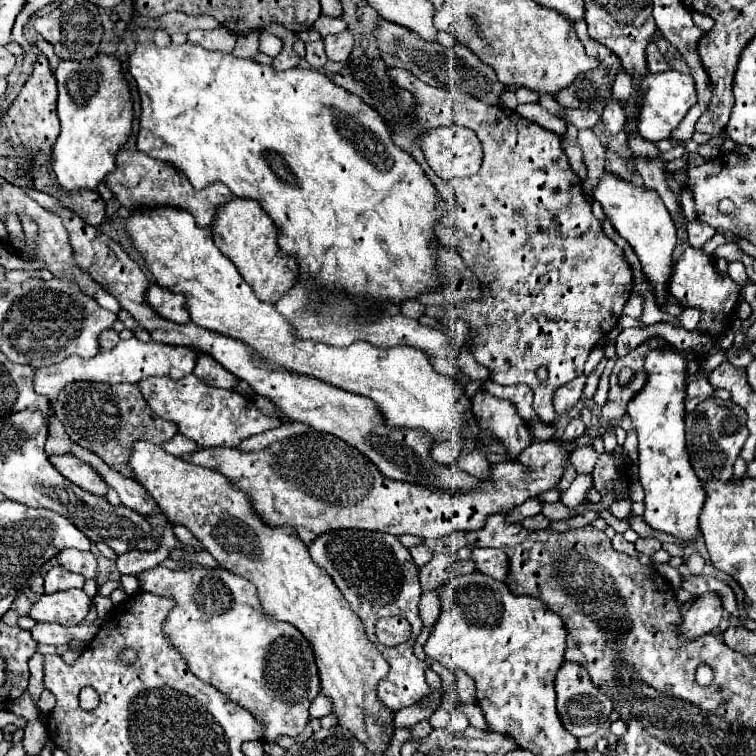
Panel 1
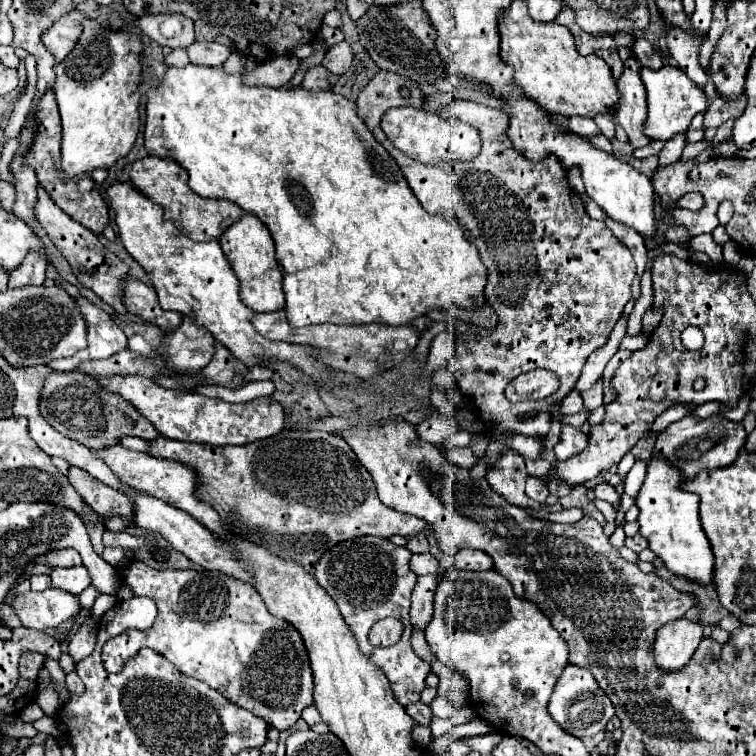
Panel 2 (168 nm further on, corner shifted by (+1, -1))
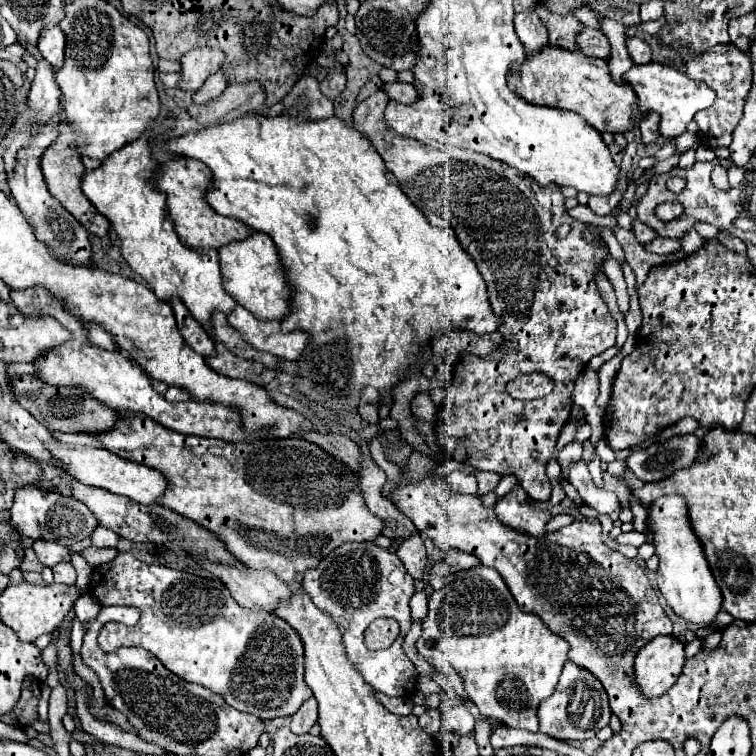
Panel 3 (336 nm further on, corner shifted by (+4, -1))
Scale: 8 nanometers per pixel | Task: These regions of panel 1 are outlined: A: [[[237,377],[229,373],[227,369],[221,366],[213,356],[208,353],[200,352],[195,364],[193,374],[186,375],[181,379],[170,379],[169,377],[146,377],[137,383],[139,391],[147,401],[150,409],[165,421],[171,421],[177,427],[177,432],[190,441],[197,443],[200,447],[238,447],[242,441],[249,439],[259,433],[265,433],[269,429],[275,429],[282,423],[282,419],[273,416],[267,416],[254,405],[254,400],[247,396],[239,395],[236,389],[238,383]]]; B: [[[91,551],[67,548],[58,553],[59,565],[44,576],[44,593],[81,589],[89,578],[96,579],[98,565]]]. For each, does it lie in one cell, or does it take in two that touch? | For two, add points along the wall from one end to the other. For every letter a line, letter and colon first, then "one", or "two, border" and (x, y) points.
A: two, border (193, 374), (206, 384), (233, 390)
B: two, border (59, 564), (72, 572), (80, 573), (86, 578)

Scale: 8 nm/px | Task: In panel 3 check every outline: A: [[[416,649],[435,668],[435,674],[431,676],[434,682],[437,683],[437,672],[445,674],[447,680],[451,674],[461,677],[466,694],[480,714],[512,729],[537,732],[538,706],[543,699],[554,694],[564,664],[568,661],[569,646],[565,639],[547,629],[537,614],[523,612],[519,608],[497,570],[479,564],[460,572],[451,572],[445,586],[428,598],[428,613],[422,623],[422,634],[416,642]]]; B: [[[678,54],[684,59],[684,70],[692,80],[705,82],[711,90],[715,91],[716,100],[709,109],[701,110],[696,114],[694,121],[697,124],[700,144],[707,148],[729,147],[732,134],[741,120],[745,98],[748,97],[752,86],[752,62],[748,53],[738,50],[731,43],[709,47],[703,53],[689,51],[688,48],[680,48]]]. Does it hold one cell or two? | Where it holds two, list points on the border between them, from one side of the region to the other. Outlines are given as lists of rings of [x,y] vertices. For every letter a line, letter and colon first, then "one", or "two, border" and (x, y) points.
A: one
B: one

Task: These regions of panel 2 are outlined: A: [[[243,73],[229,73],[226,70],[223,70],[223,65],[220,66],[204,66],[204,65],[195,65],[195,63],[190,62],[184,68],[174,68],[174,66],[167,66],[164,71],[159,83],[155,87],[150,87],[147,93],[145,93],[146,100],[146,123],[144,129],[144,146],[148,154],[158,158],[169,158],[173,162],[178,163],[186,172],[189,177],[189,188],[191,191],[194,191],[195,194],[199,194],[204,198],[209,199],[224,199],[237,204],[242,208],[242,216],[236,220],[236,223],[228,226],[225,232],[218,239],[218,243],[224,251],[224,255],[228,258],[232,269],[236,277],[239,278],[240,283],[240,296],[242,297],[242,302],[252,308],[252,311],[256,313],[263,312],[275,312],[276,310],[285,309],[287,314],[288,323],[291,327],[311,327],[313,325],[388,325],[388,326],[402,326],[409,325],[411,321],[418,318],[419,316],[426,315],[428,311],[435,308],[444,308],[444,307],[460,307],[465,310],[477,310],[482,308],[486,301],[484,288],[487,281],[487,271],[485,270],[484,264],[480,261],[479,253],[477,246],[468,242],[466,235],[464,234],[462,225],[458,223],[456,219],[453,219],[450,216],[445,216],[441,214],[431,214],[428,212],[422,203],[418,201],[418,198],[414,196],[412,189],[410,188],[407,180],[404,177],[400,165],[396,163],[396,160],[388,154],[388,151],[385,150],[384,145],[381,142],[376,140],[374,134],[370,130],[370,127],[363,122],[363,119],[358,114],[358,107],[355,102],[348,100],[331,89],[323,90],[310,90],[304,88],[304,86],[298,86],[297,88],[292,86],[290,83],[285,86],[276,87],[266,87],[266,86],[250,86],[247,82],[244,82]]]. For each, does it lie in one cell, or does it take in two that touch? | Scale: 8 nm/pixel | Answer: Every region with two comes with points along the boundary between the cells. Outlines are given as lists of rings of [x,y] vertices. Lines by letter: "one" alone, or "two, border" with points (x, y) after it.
A: two, border (243, 213), (248, 211), (256, 215), (270, 232), (275, 258), (282, 276), (285, 308)

